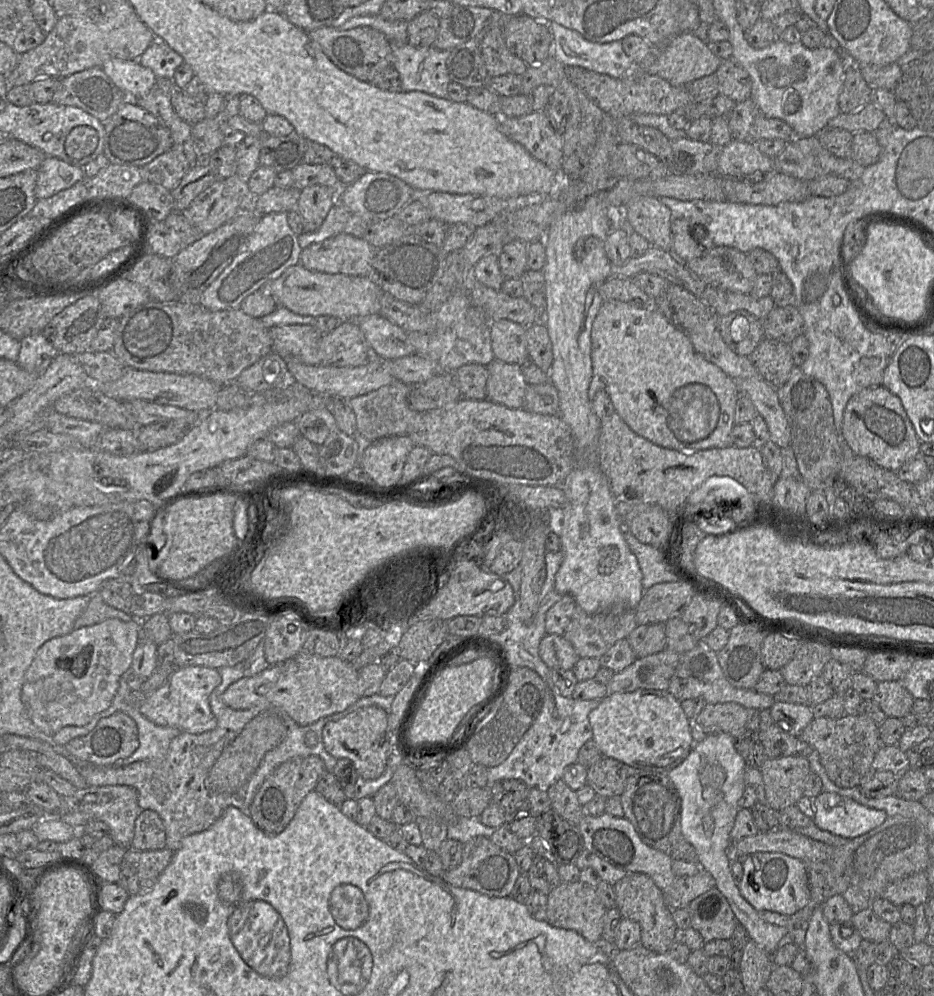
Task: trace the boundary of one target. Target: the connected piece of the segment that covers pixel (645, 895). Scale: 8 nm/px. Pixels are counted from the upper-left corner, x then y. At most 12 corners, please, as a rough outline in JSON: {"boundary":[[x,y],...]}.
{"boundary":[[644,873],[612,887],[640,944],[668,953],[677,926],[664,892]]}

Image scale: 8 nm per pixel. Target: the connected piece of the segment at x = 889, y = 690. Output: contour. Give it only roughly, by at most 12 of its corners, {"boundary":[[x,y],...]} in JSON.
{"boundary":[[902,681],[877,682],[873,700],[903,718],[915,698]]}

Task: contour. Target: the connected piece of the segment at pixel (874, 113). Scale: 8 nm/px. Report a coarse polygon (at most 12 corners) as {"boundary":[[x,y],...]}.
{"boundary":[[869,103],[852,113],[840,113],[826,128],[851,133],[875,132],[887,121]]}

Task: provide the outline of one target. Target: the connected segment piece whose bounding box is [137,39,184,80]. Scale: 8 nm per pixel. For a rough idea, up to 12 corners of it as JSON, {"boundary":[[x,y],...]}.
{"boundary":[[159,40],[137,60],[157,78],[173,79],[183,57]]}

